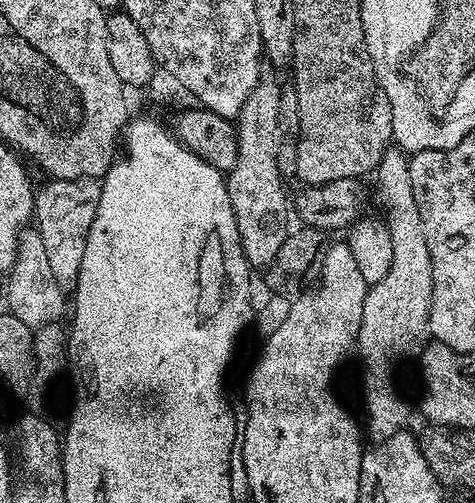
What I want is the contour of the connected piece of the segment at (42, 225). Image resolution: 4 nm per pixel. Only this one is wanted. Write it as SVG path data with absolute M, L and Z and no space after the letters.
M89 176L80 180L51 178L46 182L48 184L43 189L35 192L33 224L41 234L41 243L45 245L53 278L57 278L63 289L71 290L79 277L81 258L85 256L85 242L89 238L89 226L93 226L103 190L100 181Z

